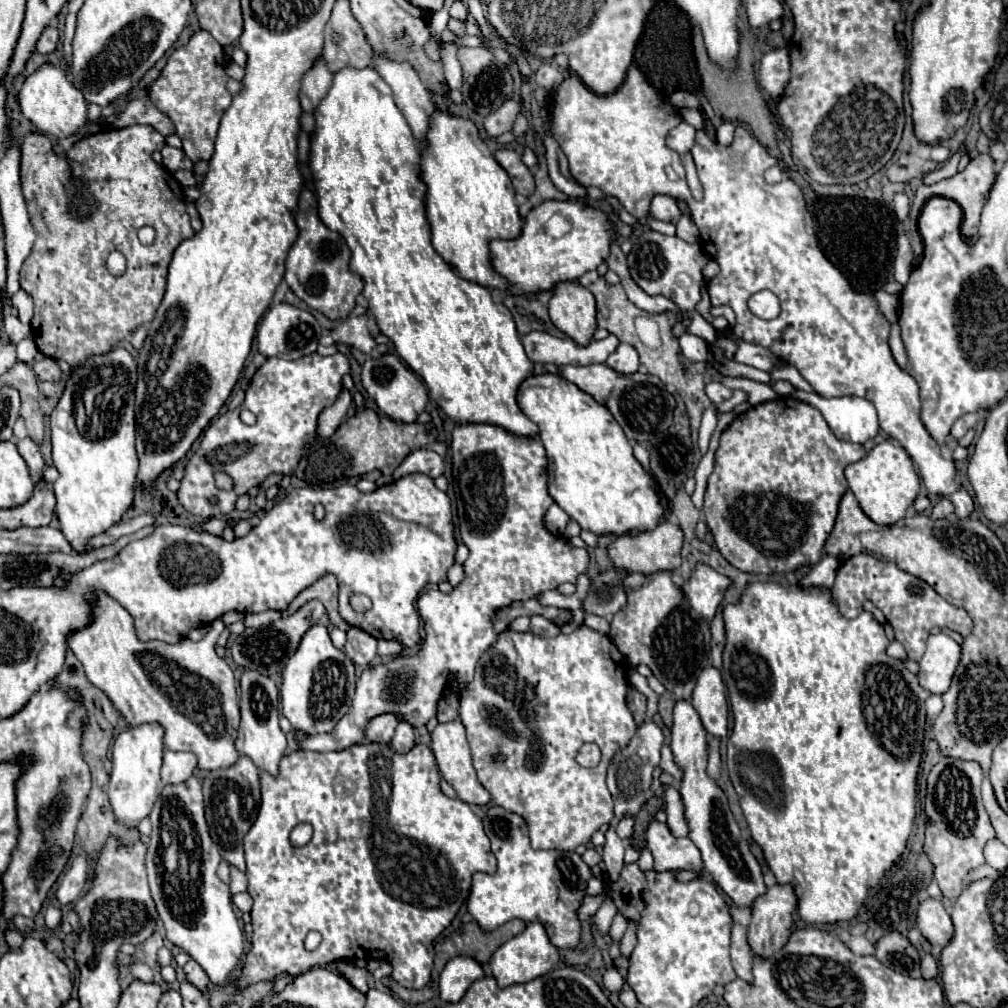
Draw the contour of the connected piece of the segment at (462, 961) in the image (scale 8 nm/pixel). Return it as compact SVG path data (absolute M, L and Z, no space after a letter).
M456 956L448 960L440 974L440 996L446 1002L458 1002L468 986L484 978L484 966L470 956Z

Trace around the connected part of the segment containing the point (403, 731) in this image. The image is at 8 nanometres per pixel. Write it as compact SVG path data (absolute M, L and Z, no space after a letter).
M400 720L398 726L396 726L396 734L394 734L390 746L392 746L396 752L408 752L414 744L416 744L416 742L414 742L412 726L410 726L406 720Z

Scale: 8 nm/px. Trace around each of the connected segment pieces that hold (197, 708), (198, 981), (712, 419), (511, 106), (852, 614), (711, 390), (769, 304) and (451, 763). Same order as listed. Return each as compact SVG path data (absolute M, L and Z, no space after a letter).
M98 590L98 594L94 594L92 620L82 630L74 630L74 634L70 634L68 646L74 652L74 656L82 662L88 680L108 694L108 698L112 700L116 710L126 718L128 724L162 724L164 748L194 752L198 756L198 768L216 770L232 766L240 756L234 748L240 722L234 674L230 666L214 650L216 641L225 628L222 620L216 620L208 634L198 642L192 642L188 638L184 638L178 644L166 644L160 640L142 642L136 636L134 620L130 618L128 610L114 602L114 598L110 598L108 594L102 594L102 590Z
M188 960L186 964L184 964L184 974L186 974L186 978L188 978L188 982L192 982L198 990L202 990L202 992L206 992L206 986L208 986L208 974L202 970L202 966L198 966L198 962L194 962L194 960Z
M712 405L704 411L699 428L698 445L702 454L707 452L712 434L716 427L716 407Z
M506 100L494 114L486 116L486 120L484 120L486 132L496 138L496 136L500 136L500 134L512 130L512 124L514 124L514 120L516 120L520 108L522 108L520 102L516 102L516 100Z
M858 554L848 558L838 570L834 584L834 602L844 618L856 618L864 610L862 606L866 600L882 610L888 624L894 628L896 640L906 648L906 654L912 660L920 660L926 648L926 638L936 626L954 630L964 638L972 632L972 618L968 616L968 612L946 602L924 580L900 570L892 562L876 560L872 554Z
M708 382L706 384L706 394L708 394L708 398L718 406L720 402L724 402L726 398L730 398L732 396L732 390L730 388L726 388L726 386L722 386L720 382Z
M770 290L756 292L752 296L752 312L758 318L764 318L764 320L776 318L780 314L780 300L778 300L778 296L772 294Z
M458 718L450 720L450 722L442 722L434 728L432 750L434 750L436 764L438 764L442 778L456 790L460 800L464 800L468 804L478 804L478 806L484 806L484 804L490 802L490 792L476 778L472 758L470 758L470 746L468 746L468 740L466 740L466 728L462 726L462 722Z

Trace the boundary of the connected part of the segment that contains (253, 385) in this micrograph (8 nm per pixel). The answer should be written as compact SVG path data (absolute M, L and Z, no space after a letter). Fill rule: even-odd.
M314 352L298 360L268 358L250 380L244 406L224 412L206 428L200 448L194 458L190 458L186 476L180 482L180 504L190 514L202 518L230 514L236 498L246 494L252 486L262 484L270 474L290 476L298 466L304 448L318 438L318 416L336 402L342 392L342 376L346 374L350 374L350 364L340 352L334 356L320 356ZM242 410L256 414L254 426L246 426L240 420ZM216 470L224 470L234 478L234 488L230 492L216 488L212 476ZM214 496L218 500L216 506L210 504L210 498Z

